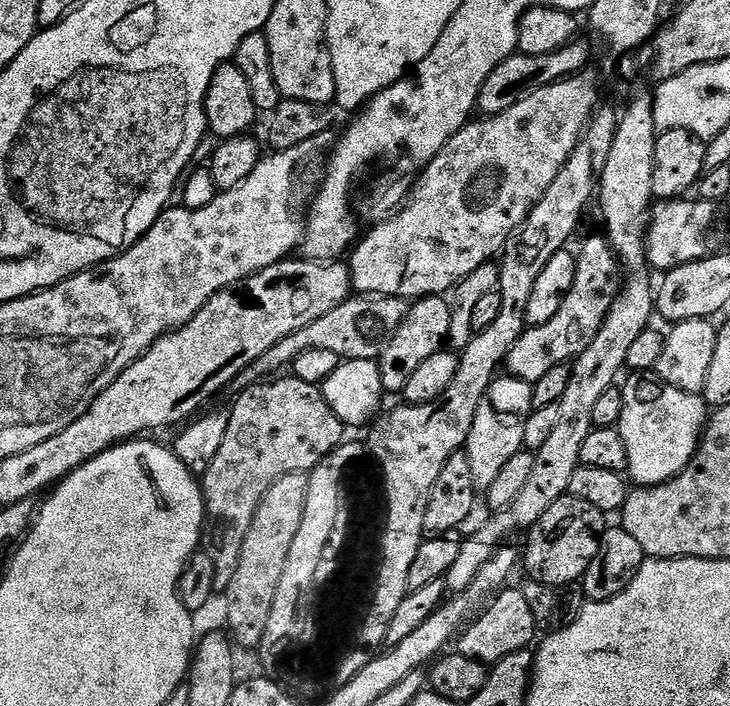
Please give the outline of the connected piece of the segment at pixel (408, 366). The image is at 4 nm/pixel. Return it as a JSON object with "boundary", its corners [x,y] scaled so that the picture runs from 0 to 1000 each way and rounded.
{"boundary":[[[607,418],[582,419],[560,435],[551,462],[545,462],[540,479],[534,479],[529,496],[518,511],[522,547],[527,557],[552,557],[556,541],[562,541],[562,535],[573,525],[573,518],[578,518],[578,513],[584,513],[589,501],[604,497],[610,492],[616,473],[618,438],[618,429]]]}

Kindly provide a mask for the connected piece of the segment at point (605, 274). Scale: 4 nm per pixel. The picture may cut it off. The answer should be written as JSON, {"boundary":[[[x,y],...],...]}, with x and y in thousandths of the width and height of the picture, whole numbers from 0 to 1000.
{"boundary":[[[822,331],[808,336],[796,348],[795,357],[788,358],[788,365],[789,387],[781,416],[775,416],[764,445],[759,445],[753,456],[736,465],[719,463],[696,503],[695,531],[732,545],[759,518],[788,511],[803,496],[803,490],[819,479],[819,467],[825,467],[825,456],[852,407],[852,381],[832,339]]]}

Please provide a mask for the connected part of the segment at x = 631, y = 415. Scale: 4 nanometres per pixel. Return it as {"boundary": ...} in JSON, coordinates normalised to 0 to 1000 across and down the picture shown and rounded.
{"boundary":[[[882,530],[862,534],[849,550],[852,592],[847,602],[852,626],[858,626],[859,673],[867,674],[877,688],[910,686],[927,674],[952,646],[973,579],[963,559],[936,555],[916,544],[905,544],[899,535],[886,538],[889,534]]]}

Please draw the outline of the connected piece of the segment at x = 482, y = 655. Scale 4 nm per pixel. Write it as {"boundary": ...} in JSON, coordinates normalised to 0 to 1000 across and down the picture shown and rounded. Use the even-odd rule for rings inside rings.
{"boundary":[[[692,831],[629,897],[627,905],[622,912],[623,922],[629,928],[637,929],[638,932],[649,932],[655,938],[673,943],[688,938],[693,932],[699,932],[704,926],[730,916],[732,908],[737,901],[737,891],[732,881],[732,870],[726,865],[726,858],[721,853],[721,841],[711,831],[701,831]]]}

